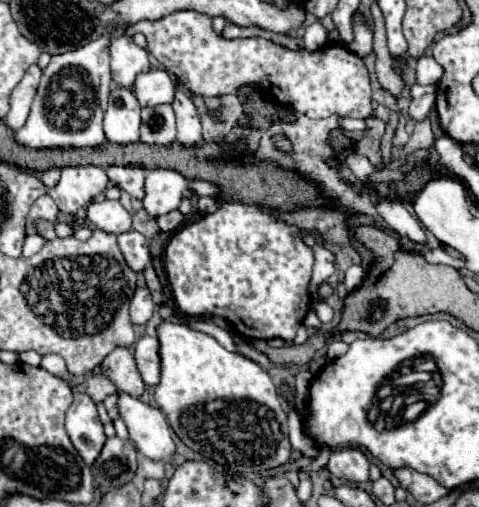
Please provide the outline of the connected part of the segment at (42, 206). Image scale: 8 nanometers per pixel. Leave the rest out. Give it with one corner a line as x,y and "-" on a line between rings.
40,197
32,205
32,209
30,209
28,217
26,217
26,235
34,235
36,233
36,221
38,219
44,219
44,221
50,221
52,225
56,225
58,223
58,215
60,215
60,211
58,211
56,203
52,201
52,197

